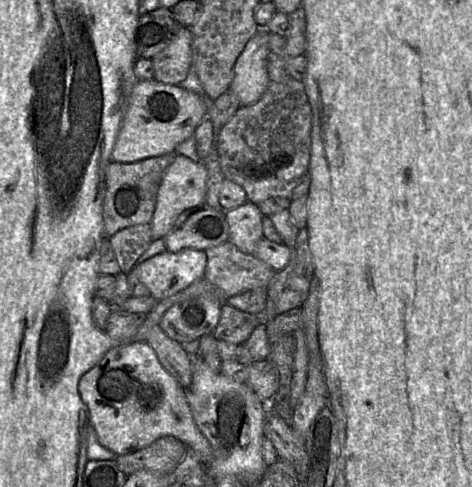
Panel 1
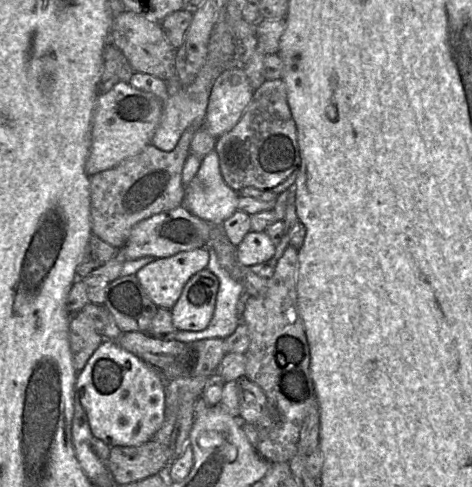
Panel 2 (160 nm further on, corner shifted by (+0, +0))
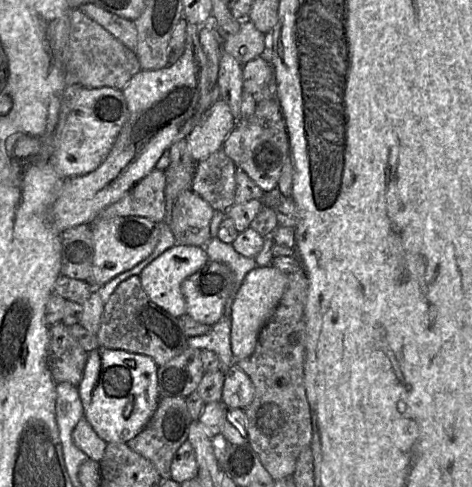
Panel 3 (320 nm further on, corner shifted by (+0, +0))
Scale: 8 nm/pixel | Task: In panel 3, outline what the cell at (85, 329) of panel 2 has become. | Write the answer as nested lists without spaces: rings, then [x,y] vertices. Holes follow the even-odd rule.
[[[62,322],[50,326],[47,366],[56,384],[69,382],[78,386],[87,360],[86,350]]]

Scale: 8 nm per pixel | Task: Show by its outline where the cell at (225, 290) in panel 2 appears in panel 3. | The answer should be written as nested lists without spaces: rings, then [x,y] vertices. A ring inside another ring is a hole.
[[[222,315],[210,331],[202,336],[187,338],[188,347],[206,349],[215,353],[220,361],[219,369],[226,371],[234,358],[230,344],[231,316]]]

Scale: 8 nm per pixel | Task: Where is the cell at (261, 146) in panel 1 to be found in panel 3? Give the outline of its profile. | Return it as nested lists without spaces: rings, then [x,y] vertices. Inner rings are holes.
[[[267,97],[257,102],[250,117],[237,120],[222,150],[264,192],[276,188],[283,164],[289,156],[289,138],[278,101],[274,97]]]

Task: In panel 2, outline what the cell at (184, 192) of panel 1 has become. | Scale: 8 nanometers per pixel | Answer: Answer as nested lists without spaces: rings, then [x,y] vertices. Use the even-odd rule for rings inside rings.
[[[215,150],[207,154],[193,179],[184,187],[183,206],[194,216],[210,224],[222,225],[237,210],[239,193],[231,189],[224,181],[218,154]]]

